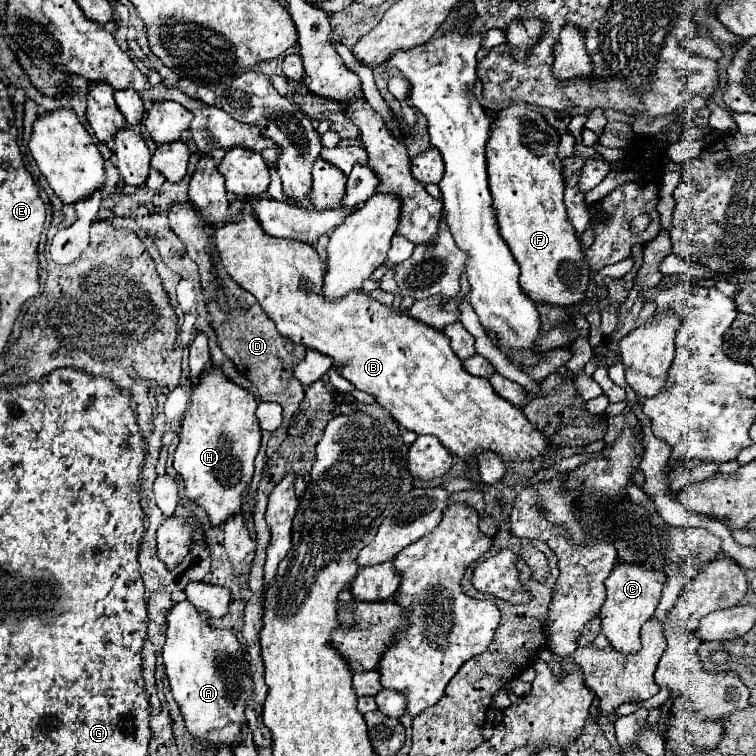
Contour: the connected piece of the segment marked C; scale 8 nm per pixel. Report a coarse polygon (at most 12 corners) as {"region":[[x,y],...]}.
{"region":[[639,563],[609,573],[601,631],[623,653],[641,649],[665,573]]}

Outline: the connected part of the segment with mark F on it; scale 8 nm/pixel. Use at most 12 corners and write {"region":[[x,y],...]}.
{"region":[[525,101],[497,113],[487,175],[533,301],[589,297],[563,205],[559,133]]}

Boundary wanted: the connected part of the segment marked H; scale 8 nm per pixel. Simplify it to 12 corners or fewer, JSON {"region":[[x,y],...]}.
{"region":[[209,367],[173,467],[213,527],[241,513],[253,395]]}

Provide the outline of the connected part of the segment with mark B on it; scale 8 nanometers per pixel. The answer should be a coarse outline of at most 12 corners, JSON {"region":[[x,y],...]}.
{"region":[[253,215],[217,227],[225,271],[277,331],[329,355],[401,427],[505,485],[549,443],[449,337]]}

